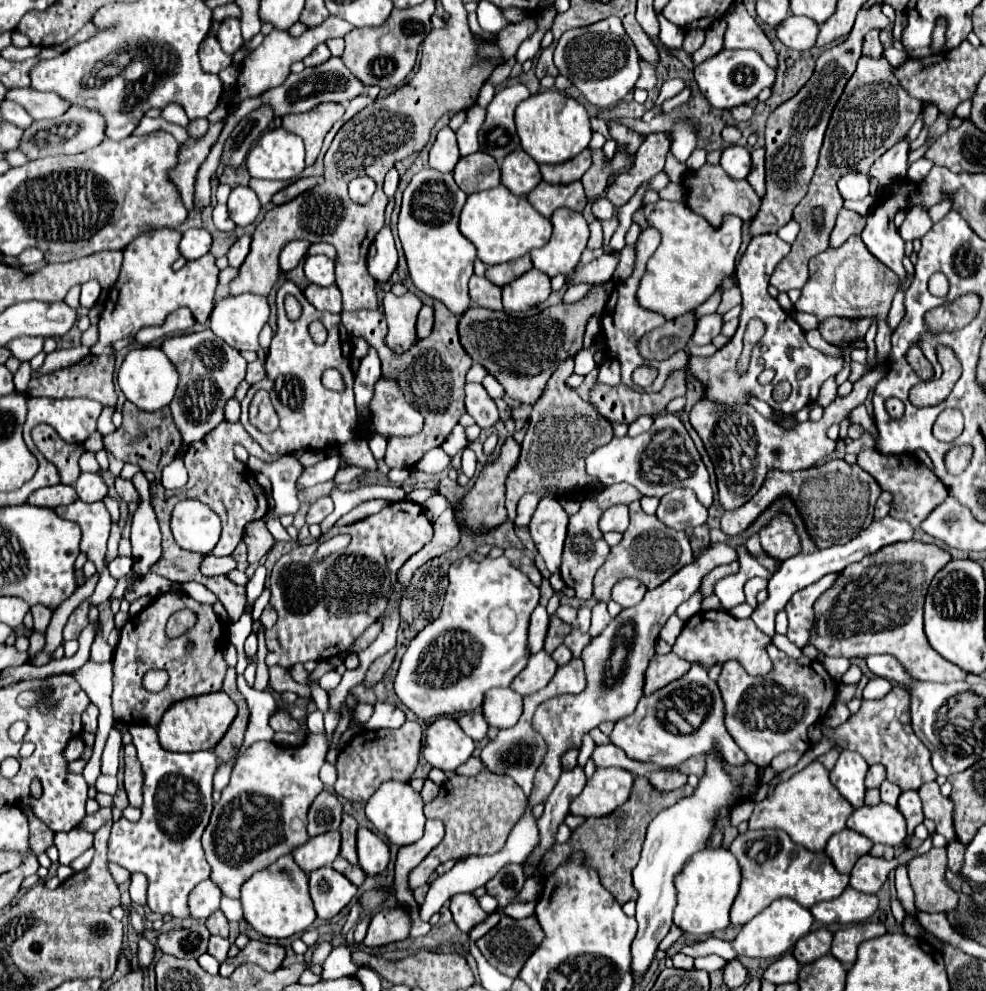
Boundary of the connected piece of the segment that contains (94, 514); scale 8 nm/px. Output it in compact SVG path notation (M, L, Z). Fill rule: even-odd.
M76 500L74 504L60 506L54 510L60 518L76 522L82 530L82 542L80 542L80 552L86 554L90 562L94 562L98 572L108 572L108 566L104 564L106 556L106 542L110 534L110 514L104 506L104 502L82 502Z

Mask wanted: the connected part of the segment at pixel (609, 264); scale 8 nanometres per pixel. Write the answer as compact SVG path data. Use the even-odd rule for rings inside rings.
M602 254L590 264L580 264L574 274L570 274L570 284L604 284L612 280L618 264L618 254Z

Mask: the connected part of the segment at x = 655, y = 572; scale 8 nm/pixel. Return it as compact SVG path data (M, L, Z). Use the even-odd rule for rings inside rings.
M632 502L630 504L630 528L624 532L622 542L612 548L608 562L602 566L602 572L598 572L598 576L594 578L592 596L596 600L608 602L610 588L616 584L616 580L626 578L626 576L634 576L642 580L648 588L656 588L690 562L694 562L694 556L692 556L688 536L682 530L672 530L664 526L656 516L648 516L642 510L640 502Z

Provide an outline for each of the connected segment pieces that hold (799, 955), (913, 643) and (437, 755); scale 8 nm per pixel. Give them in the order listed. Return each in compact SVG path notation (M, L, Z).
M818 928L806 934L802 940L798 940L792 954L798 960L798 964L810 964L816 958L828 954L830 944L832 944L832 932L828 932L826 928Z
M898 542L874 552L874 556L866 556L858 564L846 566L836 582L826 590L814 604L814 628L810 646L820 650L824 656L842 656L842 658L868 658L872 654L892 654L900 660L906 674L920 682L962 682L968 672L944 660L934 648L930 648L924 628L922 628L922 604L926 596L926 588L938 568L950 562L950 554L934 544L924 542Z
M440 716L426 728L422 754L430 766L440 768L442 772L454 772L472 756L472 752L474 740L462 732L456 720Z

